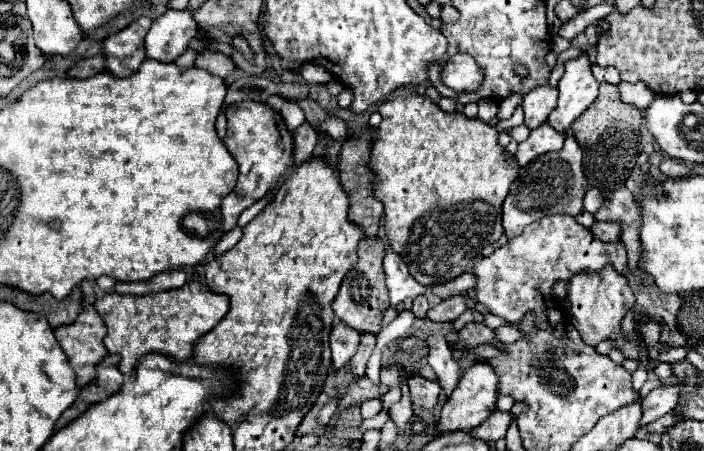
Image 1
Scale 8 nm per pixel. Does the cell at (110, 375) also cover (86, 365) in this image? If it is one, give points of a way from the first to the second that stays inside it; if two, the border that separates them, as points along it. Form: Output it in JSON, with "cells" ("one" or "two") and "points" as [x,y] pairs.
{"cells":"two","points":[[81,389],[90,385],[97,378],[96,368],[109,354]]}

